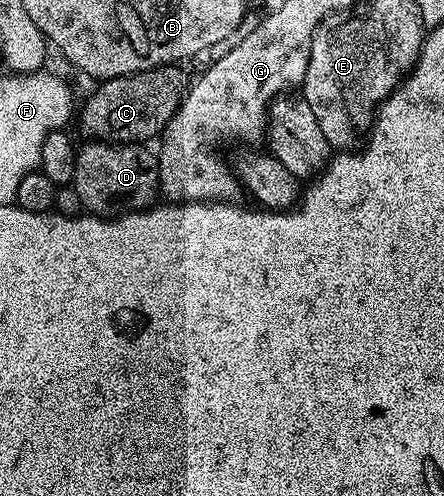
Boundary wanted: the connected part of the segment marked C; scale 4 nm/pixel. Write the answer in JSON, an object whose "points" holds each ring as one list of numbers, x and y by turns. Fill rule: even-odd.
{"points":[[158,64,156,68,102,81,96,87,99,89,84,102,83,113,79,116,84,130,91,135,88,137,112,144,154,141,179,109,183,93,189,87,188,77,183,77,179,68,182,67,175,64]]}

